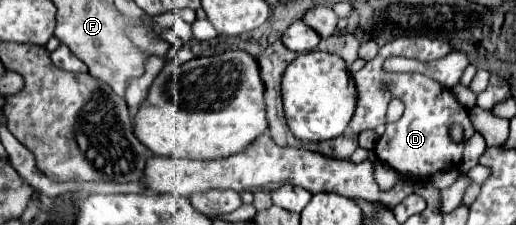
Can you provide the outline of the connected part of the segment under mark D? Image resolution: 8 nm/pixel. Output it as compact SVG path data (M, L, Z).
M397 37L385 47L381 47L375 59L365 63L361 71L353 73L353 81L357 87L357 107L343 135L359 134L365 130L374 129L374 126L385 125L389 101L401 99L405 103L405 113L397 123L387 125L387 131L375 143L375 153L383 163L393 167L397 173L425 177L441 169L451 169L455 163L461 163L465 143L451 141L449 137L451 123L457 121L463 125L465 139L469 139L475 133L475 129L467 109L455 99L451 89L441 87L437 81L423 75L405 75L405 73L395 75L395 73L385 73L381 69L387 57L403 55L403 49L425 49L425 57L443 57L453 53L453 47L449 43L439 39L429 39L429 37Z

